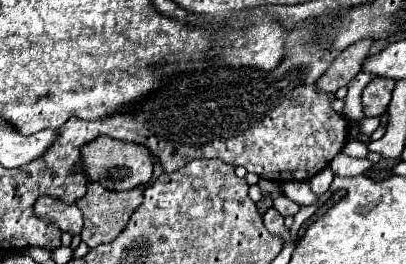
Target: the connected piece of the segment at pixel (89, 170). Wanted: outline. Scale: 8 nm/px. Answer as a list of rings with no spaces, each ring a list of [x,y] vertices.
[[[98,137],[80,147],[80,167],[90,183],[100,183],[110,191],[126,191],[138,185],[146,185],[152,179],[154,159],[144,145],[116,141],[112,137]]]

